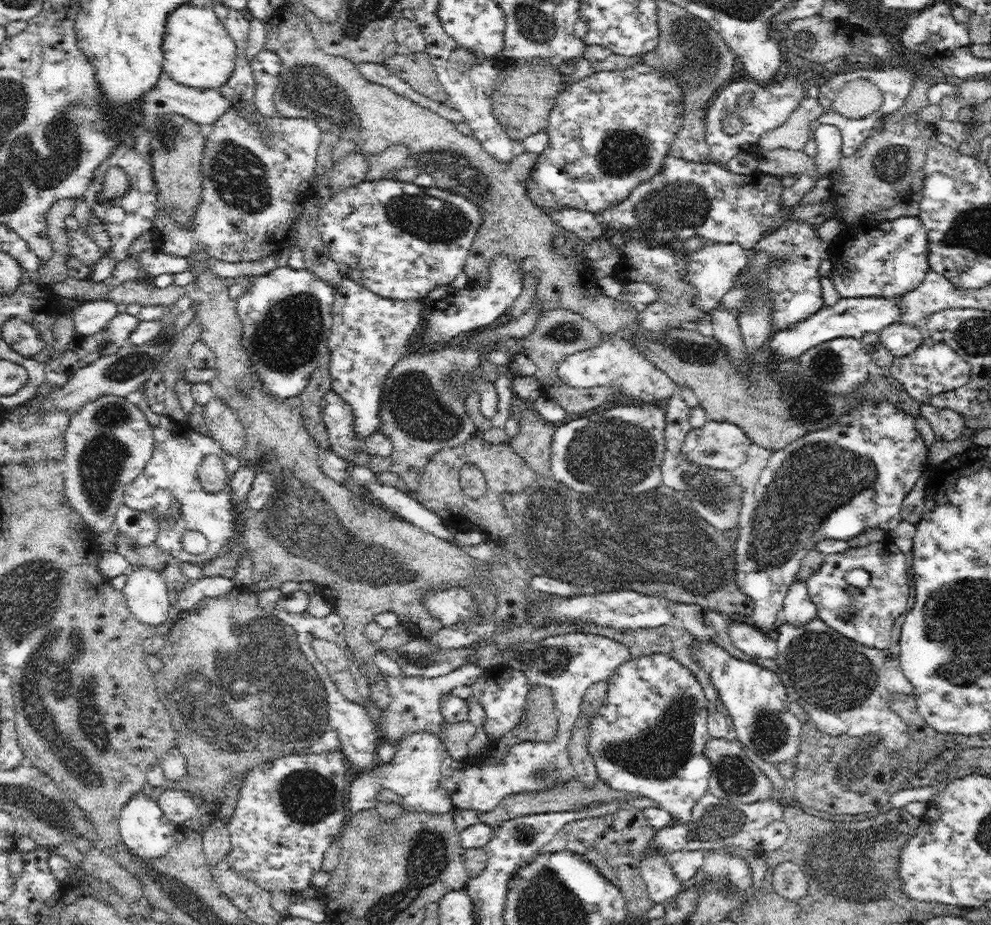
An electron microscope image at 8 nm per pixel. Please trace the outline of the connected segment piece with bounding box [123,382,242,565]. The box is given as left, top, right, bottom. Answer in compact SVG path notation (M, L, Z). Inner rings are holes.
M145 382L138 388L141 394L141 401L136 405L146 415L150 427L152 427L155 445L153 455L136 480L125 486L123 502L126 506L136 510L153 512L159 522L159 533L155 545L164 550L169 556L180 563L193 563L205 565L218 554L223 554L230 545L230 538L236 534L236 517L238 512L233 505L231 488L227 484L220 492L211 493L205 491L198 480L198 467L204 456L210 453L217 454L225 464L229 479L241 466L239 456L225 453L218 442L208 435L199 433L185 421L172 421L165 414L155 414L148 405L145 397ZM172 501L180 502L181 523L174 522L169 516L169 506ZM187 529L201 530L207 538L207 549L201 555L193 555L184 551L180 538L182 531Z

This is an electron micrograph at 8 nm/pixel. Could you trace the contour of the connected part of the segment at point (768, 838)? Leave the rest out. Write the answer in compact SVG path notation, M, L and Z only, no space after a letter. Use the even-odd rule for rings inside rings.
M704 792L694 804L690 820L686 824L674 822L655 831L650 847L667 854L670 850L718 850L727 846L741 846L750 852L771 854L780 848L789 837L789 828L783 819L784 806L771 797L753 803L739 803L716 798L711 792Z

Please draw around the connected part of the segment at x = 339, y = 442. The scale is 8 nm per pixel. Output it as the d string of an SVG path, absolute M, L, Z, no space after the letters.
M330 390L322 399L322 416L327 426L329 448L349 466L354 463L357 449L364 449L364 441L355 433L355 420L352 408L340 395Z

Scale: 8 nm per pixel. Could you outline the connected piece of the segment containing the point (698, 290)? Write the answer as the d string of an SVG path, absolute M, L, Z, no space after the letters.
M714 243L703 246L688 256L686 277L695 290L693 303L704 313L709 313L718 306L722 297L732 288L736 276L747 266L747 251L738 243Z

